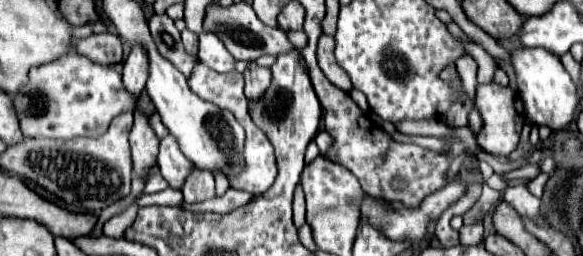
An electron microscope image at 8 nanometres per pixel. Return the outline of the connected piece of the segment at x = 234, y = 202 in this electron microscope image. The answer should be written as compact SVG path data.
M229 187L224 196L216 197L208 201L195 204L183 203L183 209L201 213L201 211L212 211L218 214L230 213L231 211L243 207L251 201L253 195L248 192L240 191Z

